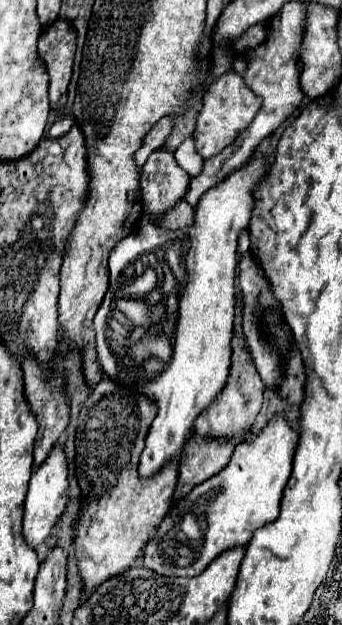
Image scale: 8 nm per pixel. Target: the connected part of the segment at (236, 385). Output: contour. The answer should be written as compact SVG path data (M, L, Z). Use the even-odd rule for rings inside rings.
M233 335L231 341L231 349L233 349L233 357L231 357L231 369L229 369L229 377L227 383L223 387L223 391L215 397L215 401L195 419L195 431L203 437L237 437L237 435L249 435L249 429L261 409L263 403L263 381L255 369L251 351L245 347L245 343L241 339L237 339Z

